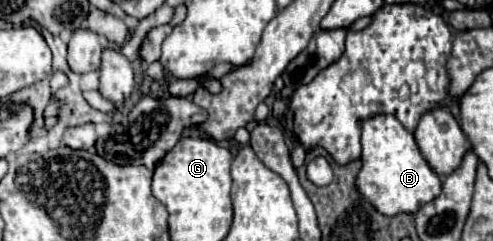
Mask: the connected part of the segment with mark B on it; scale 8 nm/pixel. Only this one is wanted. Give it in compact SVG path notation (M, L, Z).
M376 115L362 123L362 171L358 173L358 191L388 217L416 213L442 193L440 175L428 165L418 149L414 135L394 117Z

